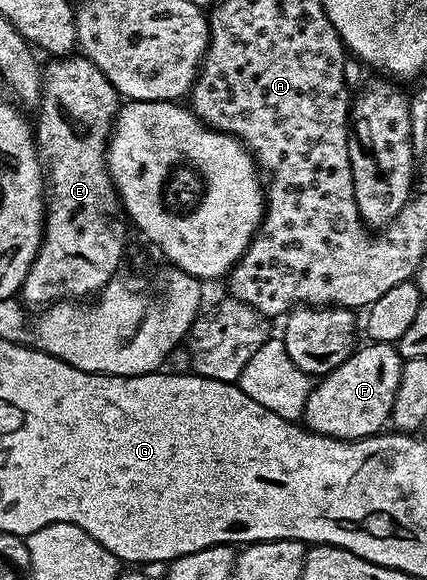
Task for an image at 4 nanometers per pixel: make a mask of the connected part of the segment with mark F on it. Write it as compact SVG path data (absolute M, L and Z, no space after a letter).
M368 342L366 346L360 346L344 363L337 365L333 373L322 376L312 386L309 401L305 401L302 418L308 431L315 431L318 435L328 435L334 439L364 439L380 434L388 426L393 409L393 397L397 397L397 385L401 385L401 369L405 361L399 355L396 344Z

